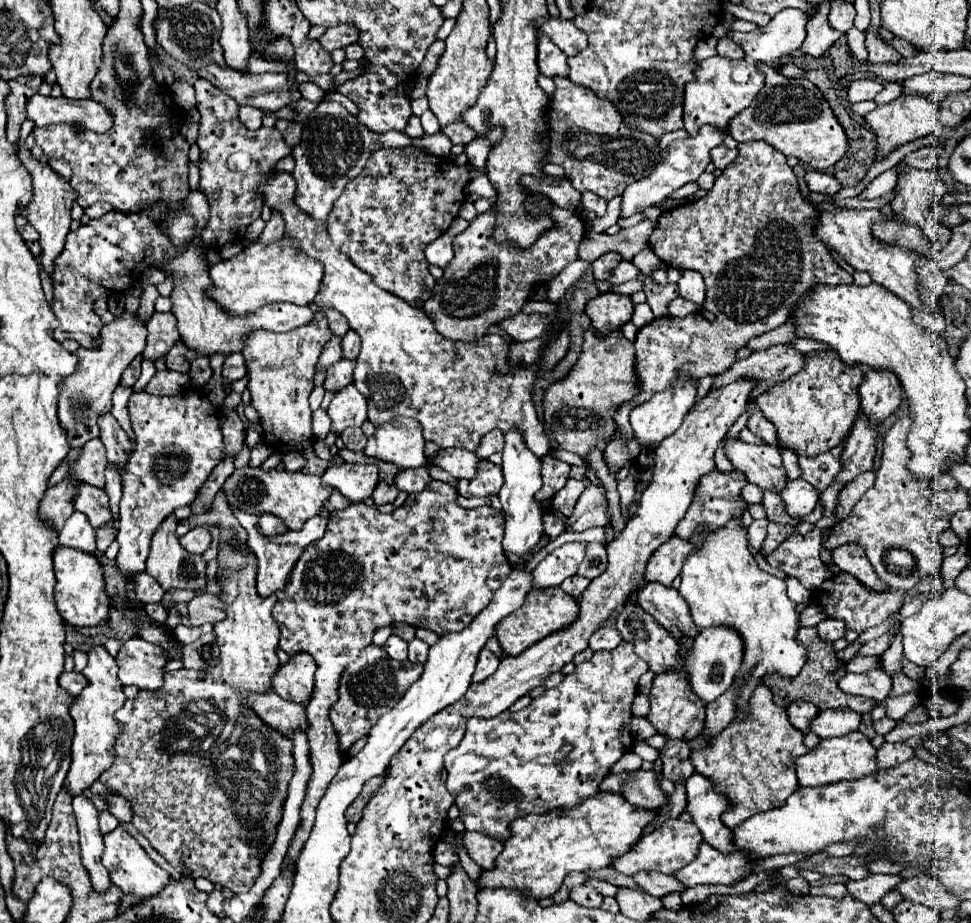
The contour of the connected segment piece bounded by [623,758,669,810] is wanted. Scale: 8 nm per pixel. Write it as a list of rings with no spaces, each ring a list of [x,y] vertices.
[[[657,758],[653,762],[651,770],[639,770],[635,778],[631,778],[627,782],[627,786],[623,786],[623,798],[629,804],[647,808],[647,810],[659,810],[663,806],[667,806],[669,796],[661,790],[659,783],[659,772],[661,772],[662,761]]]

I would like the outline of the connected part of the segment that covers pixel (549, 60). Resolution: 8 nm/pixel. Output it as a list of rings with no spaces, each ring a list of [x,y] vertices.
[[[539,34],[537,38],[537,64],[539,64],[539,72],[549,78],[555,78],[559,74],[563,76],[569,74],[567,56],[553,42],[549,42],[545,34]]]

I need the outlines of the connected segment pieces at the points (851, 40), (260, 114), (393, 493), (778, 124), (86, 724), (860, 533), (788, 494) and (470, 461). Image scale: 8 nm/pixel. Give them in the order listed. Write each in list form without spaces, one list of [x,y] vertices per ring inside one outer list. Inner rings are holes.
[[[851,28],[847,32],[847,46],[855,52],[855,56],[859,56],[861,60],[867,58],[867,50],[865,50],[865,34],[857,28]]]
[[[241,106],[239,108],[239,118],[241,122],[249,128],[249,130],[259,130],[261,124],[263,124],[263,118],[265,118],[265,112],[255,108],[255,106]]]
[[[379,482],[379,486],[375,488],[375,494],[371,496],[375,500],[375,506],[383,506],[383,504],[391,504],[395,502],[399,490],[395,486],[389,486],[387,482]]]
[[[755,64],[765,74],[765,86],[759,90],[749,108],[729,122],[729,134],[737,142],[763,140],[785,156],[799,158],[813,170],[827,170],[839,162],[849,148],[847,134],[833,114],[821,90],[805,78],[785,78],[767,64]]]
[[[93,646],[89,652],[89,662],[83,670],[83,676],[89,680],[87,688],[75,698],[71,706],[71,718],[75,720],[75,738],[71,746],[71,770],[67,774],[65,788],[75,796],[81,794],[85,788],[89,788],[107,766],[111,766],[111,746],[115,746],[115,740],[119,736],[119,724],[115,722],[113,714],[123,706],[125,694],[123,684],[117,678],[117,664],[115,658],[105,650],[105,646]]]
[[[899,418],[893,428],[885,436],[883,444],[883,458],[877,468],[877,478],[873,488],[869,488],[861,500],[855,504],[851,516],[843,522],[839,522],[825,546],[829,550],[845,544],[845,542],[855,542],[861,544],[867,552],[869,562],[873,564],[877,576],[889,584],[891,588],[913,588],[919,580],[927,576],[935,576],[941,572],[943,564],[943,550],[935,540],[935,534],[947,530],[951,526],[949,516],[945,512],[931,512],[931,496],[935,494],[931,488],[931,480],[915,480],[911,476],[911,470],[907,468],[911,460],[911,450],[907,448],[907,434],[913,426],[911,418]],[[891,548],[903,548],[909,550],[915,558],[915,568],[911,574],[903,576],[899,572],[887,570],[885,556],[889,554]]]
[[[801,478],[787,480],[787,484],[779,492],[779,496],[785,504],[785,512],[793,520],[801,520],[803,516],[811,514],[819,500],[819,494],[815,494],[815,490],[811,490],[811,486],[807,486],[807,482],[803,482]]]
[[[447,448],[447,450],[437,452],[431,466],[437,466],[437,468],[449,472],[453,478],[461,480],[461,478],[475,476],[475,462],[479,462],[475,452],[461,450],[461,448]]]

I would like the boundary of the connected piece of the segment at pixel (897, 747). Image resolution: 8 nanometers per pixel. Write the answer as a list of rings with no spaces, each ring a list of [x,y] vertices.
[[[885,742],[879,750],[877,750],[877,766],[879,768],[893,768],[909,758],[913,758],[913,748],[909,748],[905,742],[899,744],[889,744]]]

